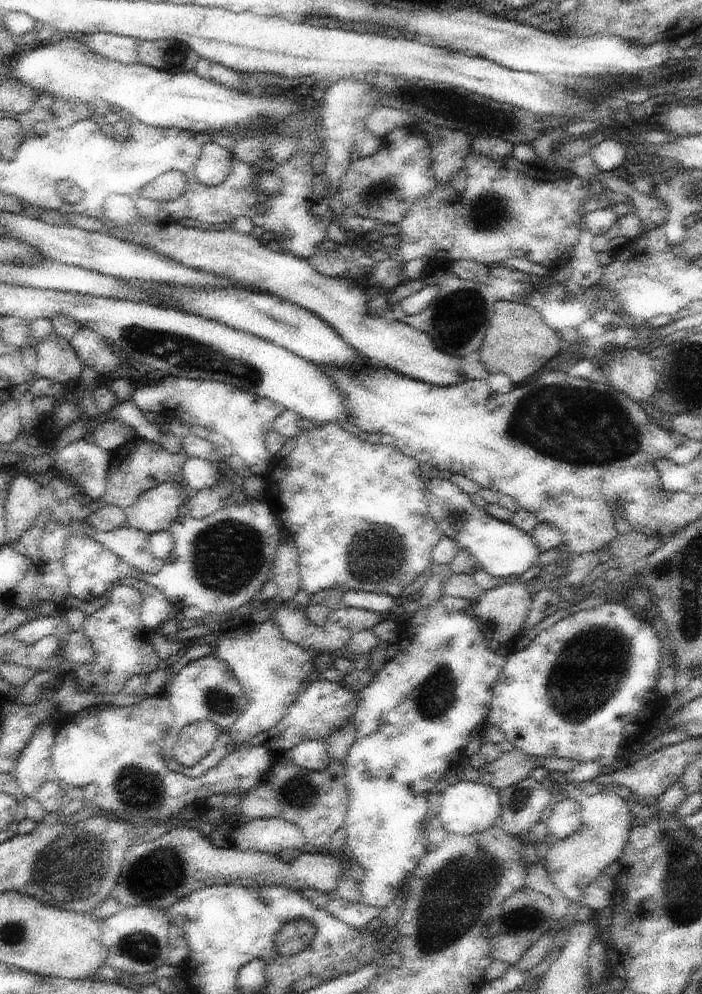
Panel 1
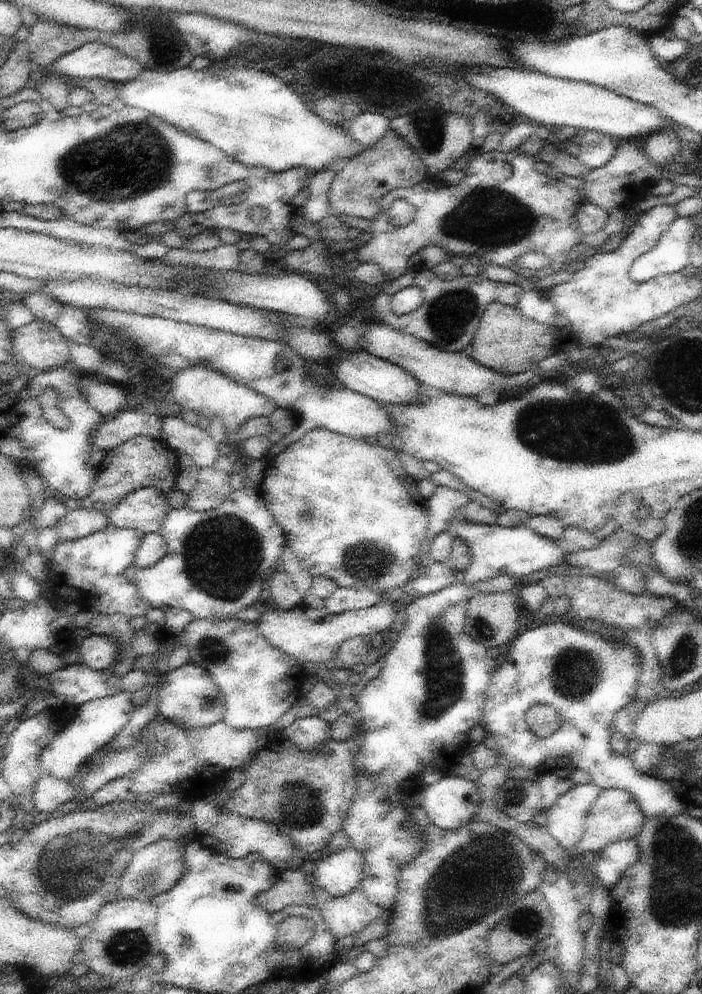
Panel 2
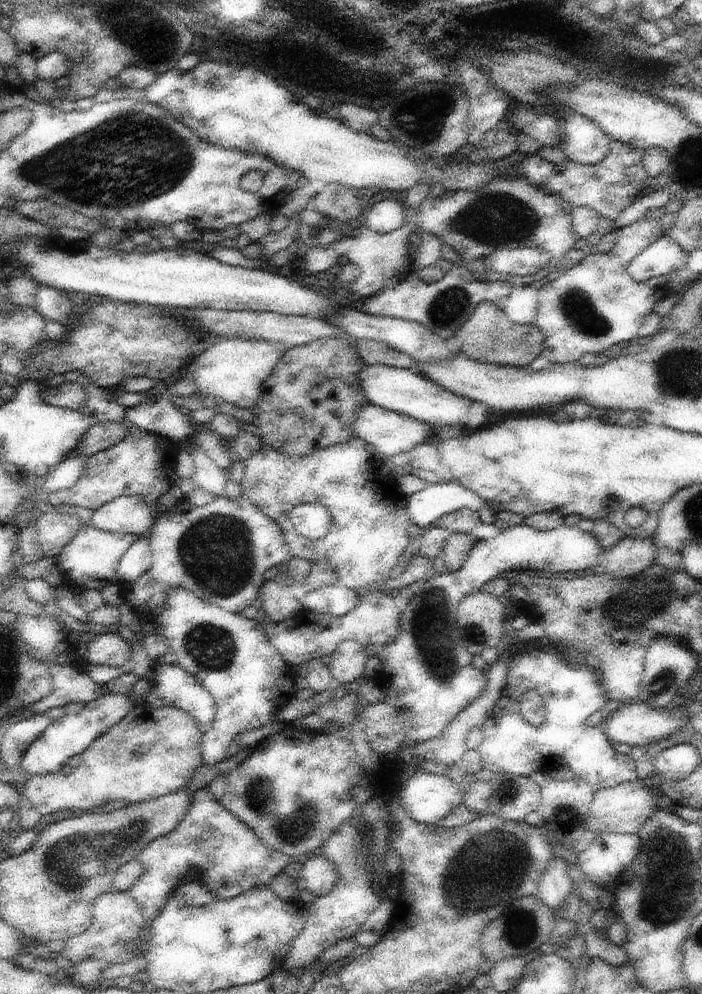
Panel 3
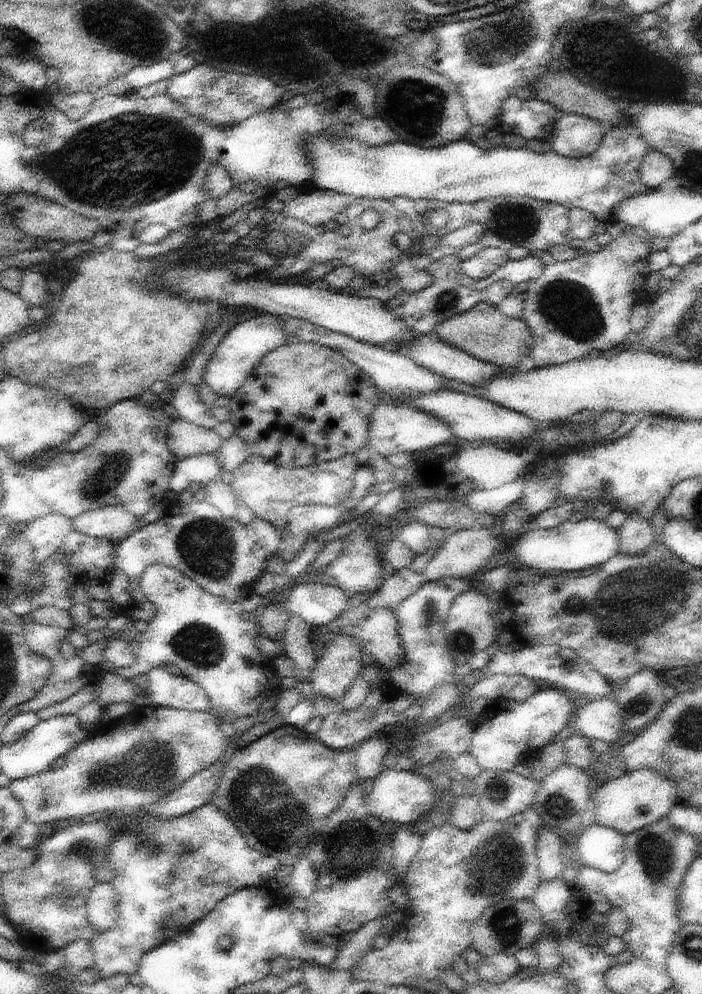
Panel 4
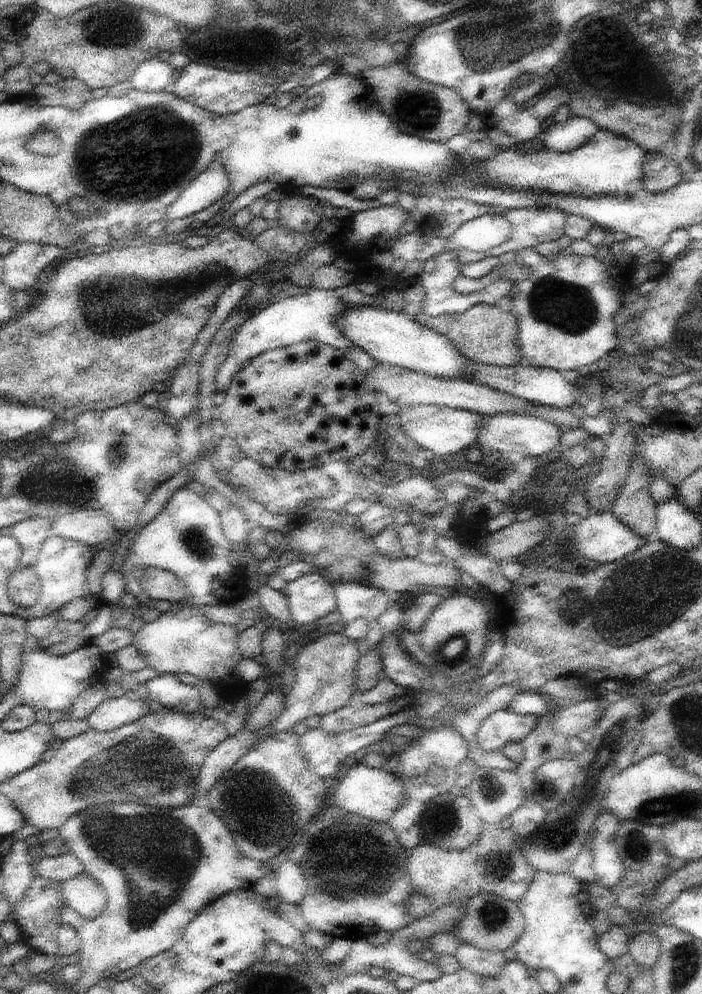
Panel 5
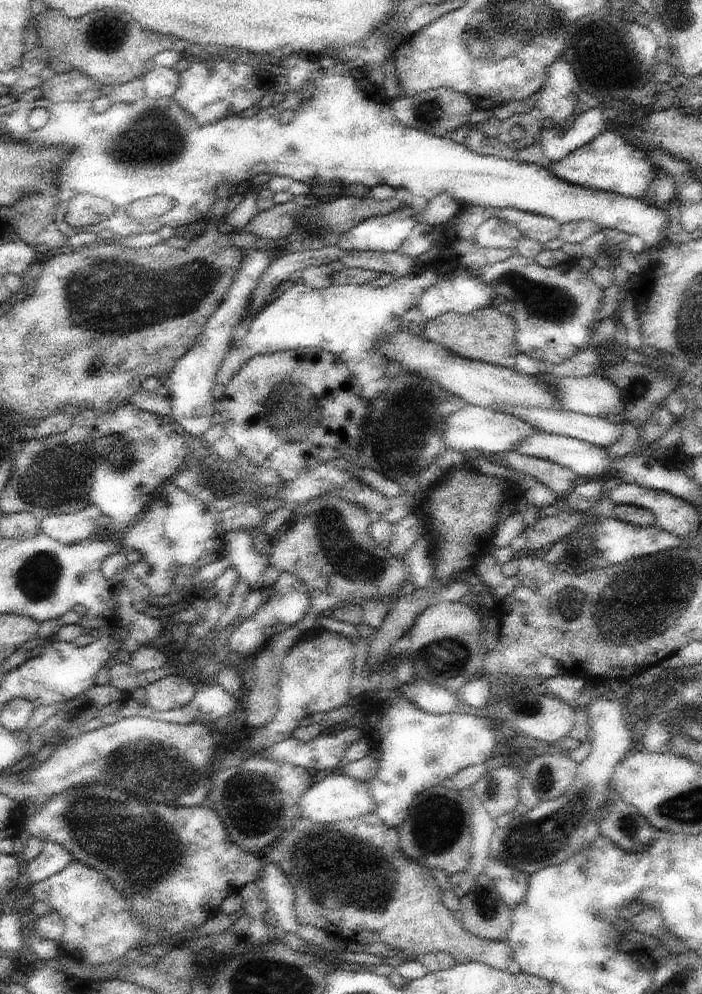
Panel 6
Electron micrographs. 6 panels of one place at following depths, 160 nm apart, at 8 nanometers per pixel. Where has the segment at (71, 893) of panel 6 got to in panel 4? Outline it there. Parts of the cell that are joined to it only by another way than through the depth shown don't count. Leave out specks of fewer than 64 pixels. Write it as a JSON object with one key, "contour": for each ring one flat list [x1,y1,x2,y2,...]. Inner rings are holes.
{"contour":[[106,882,96,884,86,900,90,924,102,932,110,930,118,920,118,904,120,904,118,898,120,896,112,884]]}

